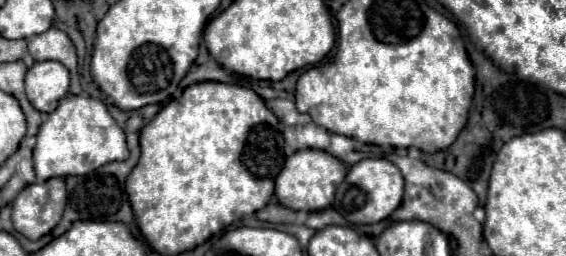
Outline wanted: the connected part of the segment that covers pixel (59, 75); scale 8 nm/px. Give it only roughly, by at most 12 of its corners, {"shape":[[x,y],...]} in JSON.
{"shape":[[57,61],[35,63],[25,91],[37,111],[51,113],[69,91]]}

